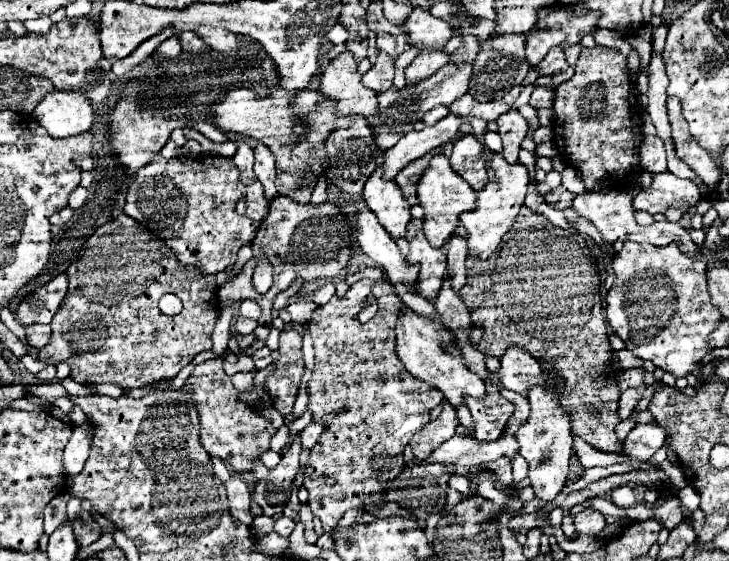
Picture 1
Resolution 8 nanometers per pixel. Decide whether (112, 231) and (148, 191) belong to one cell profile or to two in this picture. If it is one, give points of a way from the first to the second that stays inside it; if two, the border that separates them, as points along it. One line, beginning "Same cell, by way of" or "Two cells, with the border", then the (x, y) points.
Two cells, with the border (123, 213), (142, 224), (142, 226), (145, 226), (150, 232), (153, 232), (155, 237), (165, 241), (166, 246), (170, 249)

